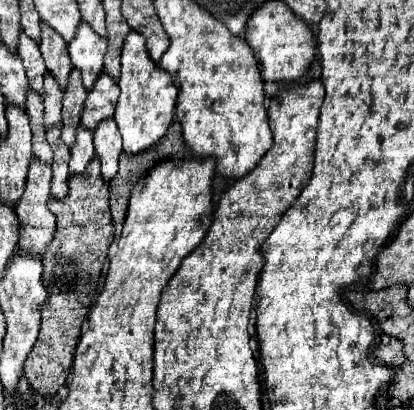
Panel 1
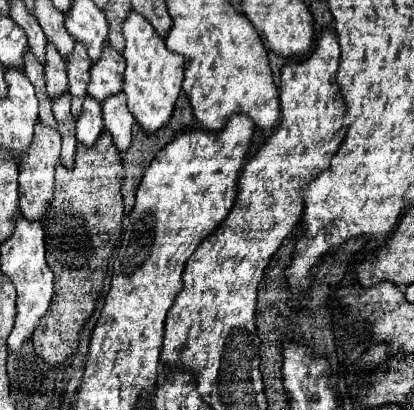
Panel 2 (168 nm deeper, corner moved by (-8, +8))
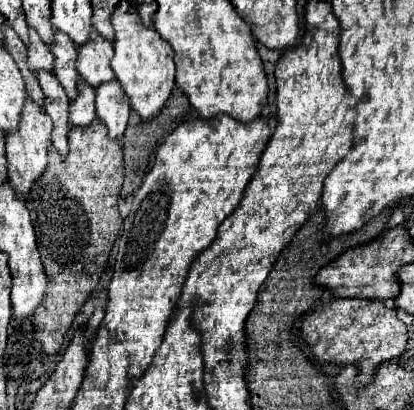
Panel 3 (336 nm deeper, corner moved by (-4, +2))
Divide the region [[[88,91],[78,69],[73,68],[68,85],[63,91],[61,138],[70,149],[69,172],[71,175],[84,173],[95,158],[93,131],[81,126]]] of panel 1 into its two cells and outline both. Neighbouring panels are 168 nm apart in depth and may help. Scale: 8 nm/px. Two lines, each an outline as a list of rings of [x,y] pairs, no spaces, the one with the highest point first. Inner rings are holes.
[[[73,68],[68,85],[63,91],[61,122],[61,138],[68,149],[72,149],[72,145],[75,144],[76,131],[81,126],[81,116],[87,95],[88,91],[83,86],[79,70]]]
[[[79,126],[75,144],[72,145],[70,153],[69,172],[71,175],[84,173],[89,162],[95,158],[93,131]]]

